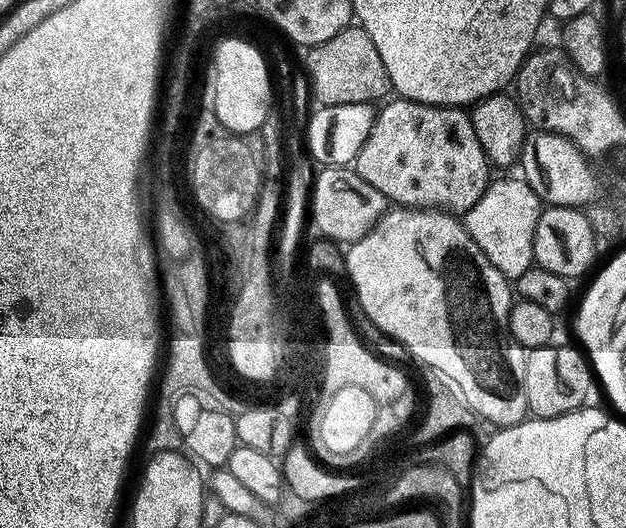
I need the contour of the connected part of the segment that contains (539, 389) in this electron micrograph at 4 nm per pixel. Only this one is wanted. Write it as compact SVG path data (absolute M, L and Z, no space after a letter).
M552 343L528 352L525 395L528 414L532 418L561 416L579 409L590 400L588 397L592 385L595 385L595 377L586 356L576 346L573 347Z

